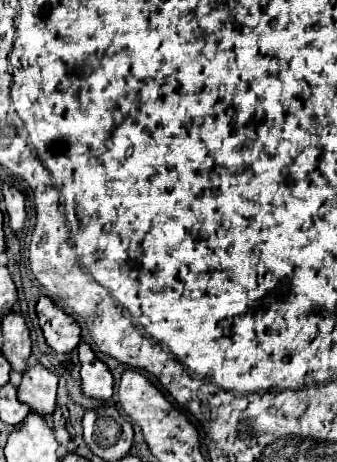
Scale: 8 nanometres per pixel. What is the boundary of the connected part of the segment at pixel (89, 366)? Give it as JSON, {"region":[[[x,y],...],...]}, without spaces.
{"region":[[[80,343],[78,345],[78,357],[80,357],[80,375],[82,375],[82,391],[88,397],[94,399],[110,399],[114,389],[114,379],[108,367],[96,359],[90,345]]]}

